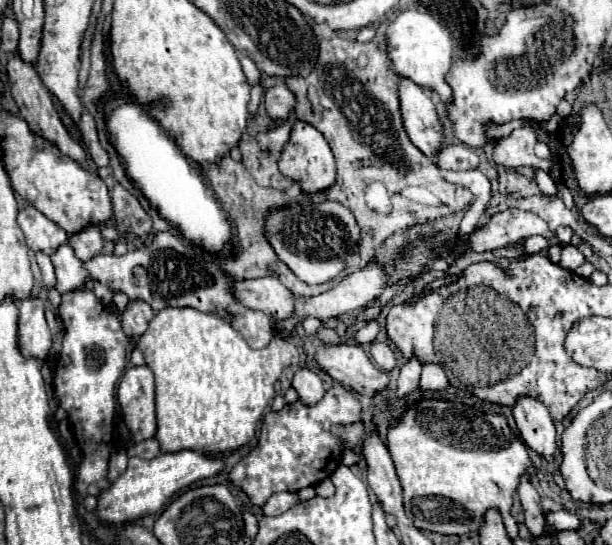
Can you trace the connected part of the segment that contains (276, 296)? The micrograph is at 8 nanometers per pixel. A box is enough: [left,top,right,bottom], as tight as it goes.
[233,276,295,322]

